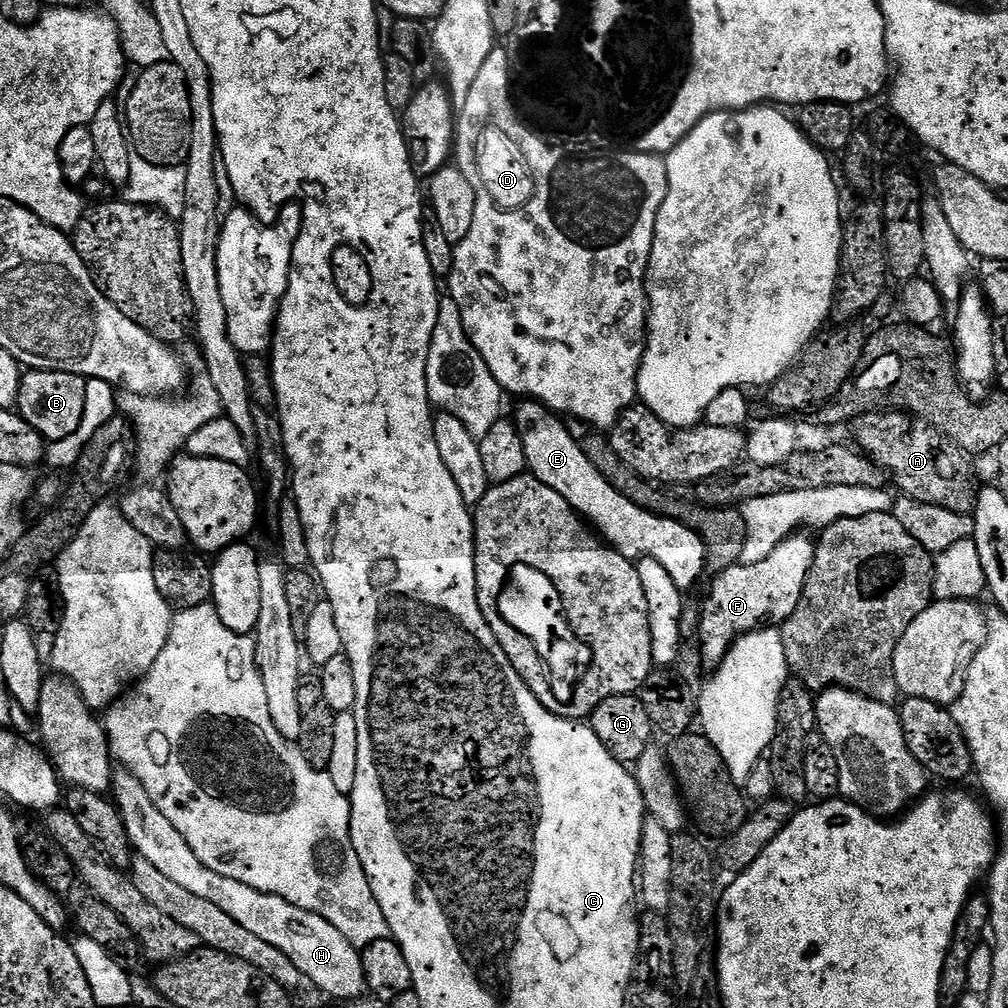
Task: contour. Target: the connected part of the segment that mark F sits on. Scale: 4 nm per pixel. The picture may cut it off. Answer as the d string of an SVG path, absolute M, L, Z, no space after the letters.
M808 534L787 536L762 562L735 564L717 575L720 577L713 582L700 616L700 656L706 663L719 666L732 649L732 643L744 633L775 628L786 623L790 614L798 610L816 553L816 540L800 535Z

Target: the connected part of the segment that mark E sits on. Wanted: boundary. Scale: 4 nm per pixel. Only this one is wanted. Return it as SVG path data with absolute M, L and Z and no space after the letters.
M525 399L521 404L524 405L517 410L516 416L514 415L514 423L518 434L522 434L522 446L526 446L528 472L546 486L550 486L550 490L558 490L558 494L562 494L562 498L566 498L566 502L570 502L573 510L580 513L581 517L603 537L609 548L616 549L633 562L645 557L653 559L659 565L666 566L666 574L670 574L670 578L674 578L674 586L678 586L681 590L689 590L688 588L694 587L699 582L700 575L706 572L704 539L698 534L694 534L694 530L682 526L676 520L666 520L662 516L655 516L634 506L634 502L630 502L630 498L626 498L618 490L614 490L614 486L610 486L610 482L606 482L606 478L602 478L602 474L598 474L598 470L594 470L594 465L590 463L590 458L586 458L580 442L571 437L567 423L557 413L540 403L539 400Z

